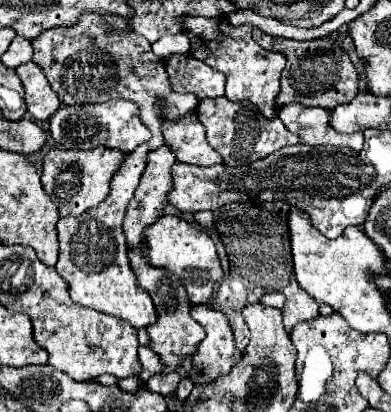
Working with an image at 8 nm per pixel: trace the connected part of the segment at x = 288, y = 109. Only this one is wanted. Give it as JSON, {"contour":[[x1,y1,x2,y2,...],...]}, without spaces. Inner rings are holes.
{"contour":[[287,104,279,112,285,128,301,138,303,144,321,146,349,146,353,150,363,148,363,132,355,134,339,134,329,126,331,110,319,106,303,106,303,104]]}

